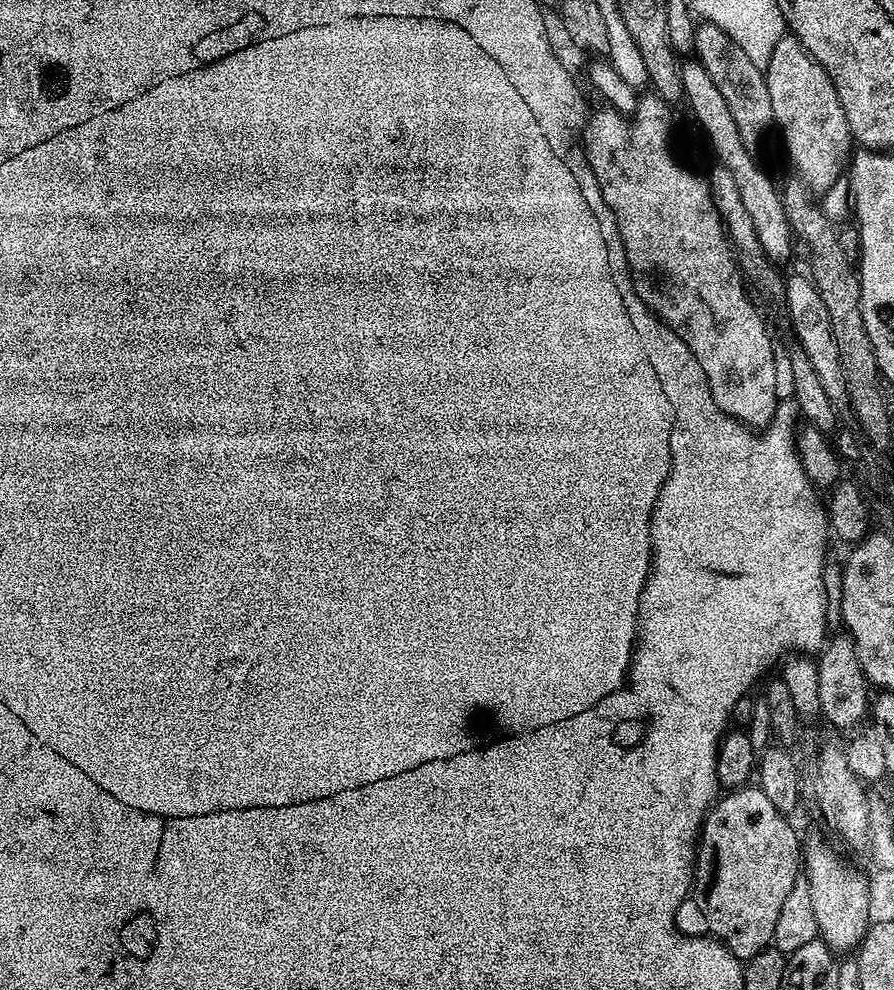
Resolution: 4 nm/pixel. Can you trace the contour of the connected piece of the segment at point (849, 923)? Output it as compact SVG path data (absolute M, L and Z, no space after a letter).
M812 840L809 844L807 841L802 852L802 872L810 882L810 899L814 901L814 914L818 918L819 939L837 954L848 954L859 948L870 923L869 877L863 871L860 873L851 868L824 840Z

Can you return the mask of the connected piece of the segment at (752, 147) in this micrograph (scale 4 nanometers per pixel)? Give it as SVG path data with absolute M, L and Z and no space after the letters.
M705 20L696 27L694 52L700 64L706 66L706 70L709 71L714 86L721 91L722 98L725 99L726 106L737 123L743 144L748 152L757 153L766 132L769 128L771 130L775 123L765 71L753 64L742 48L722 28Z

